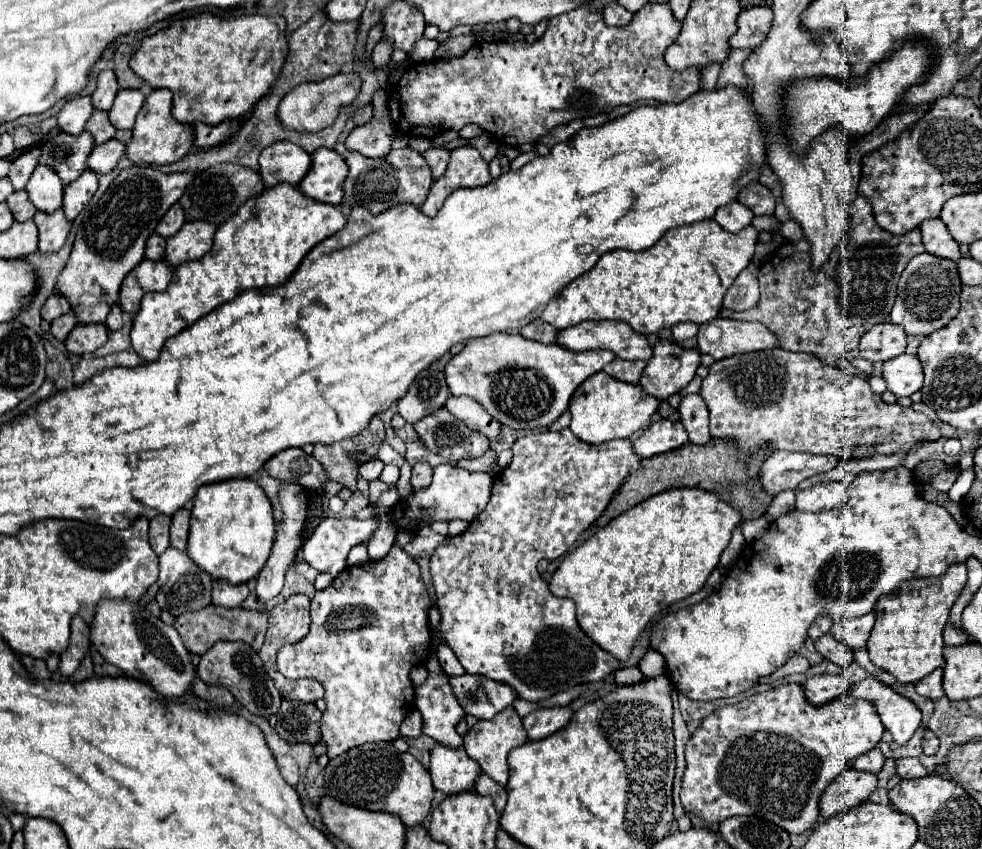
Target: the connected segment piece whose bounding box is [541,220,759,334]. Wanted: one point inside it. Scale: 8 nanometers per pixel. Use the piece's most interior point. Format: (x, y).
(683, 278)

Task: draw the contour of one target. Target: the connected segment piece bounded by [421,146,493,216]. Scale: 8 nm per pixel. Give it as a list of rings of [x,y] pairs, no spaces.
[[[473,146],[455,148],[451,150],[451,158],[445,174],[437,182],[433,182],[427,200],[421,206],[421,212],[425,216],[435,216],[451,192],[459,188],[487,186],[491,180],[493,178],[489,174],[487,162]]]

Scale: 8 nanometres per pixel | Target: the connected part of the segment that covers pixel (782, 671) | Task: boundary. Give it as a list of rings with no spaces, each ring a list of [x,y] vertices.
[[[795,654],[791,660],[787,660],[787,664],[785,666],[781,666],[781,668],[775,671],[775,674],[771,674],[765,678],[761,678],[759,680],[760,684],[770,683],[779,678],[783,678],[783,676],[787,676],[787,674],[797,674],[797,672],[805,672],[809,668],[809,660],[805,658],[805,656],[801,656],[801,654]]]

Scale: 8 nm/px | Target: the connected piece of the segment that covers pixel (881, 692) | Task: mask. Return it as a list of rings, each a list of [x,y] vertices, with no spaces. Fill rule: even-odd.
[[[873,676],[857,682],[849,694],[853,698],[865,698],[875,704],[885,730],[893,734],[897,744],[905,744],[921,724],[919,708]]]

